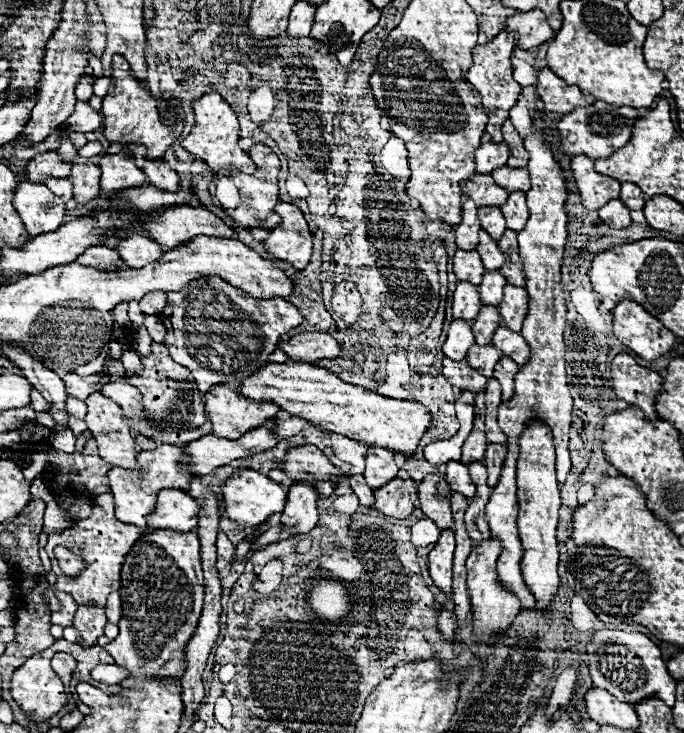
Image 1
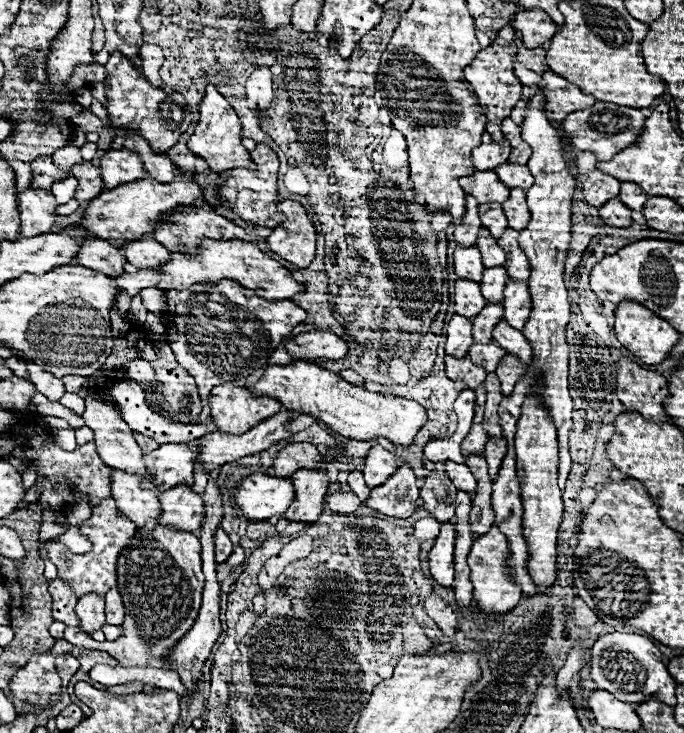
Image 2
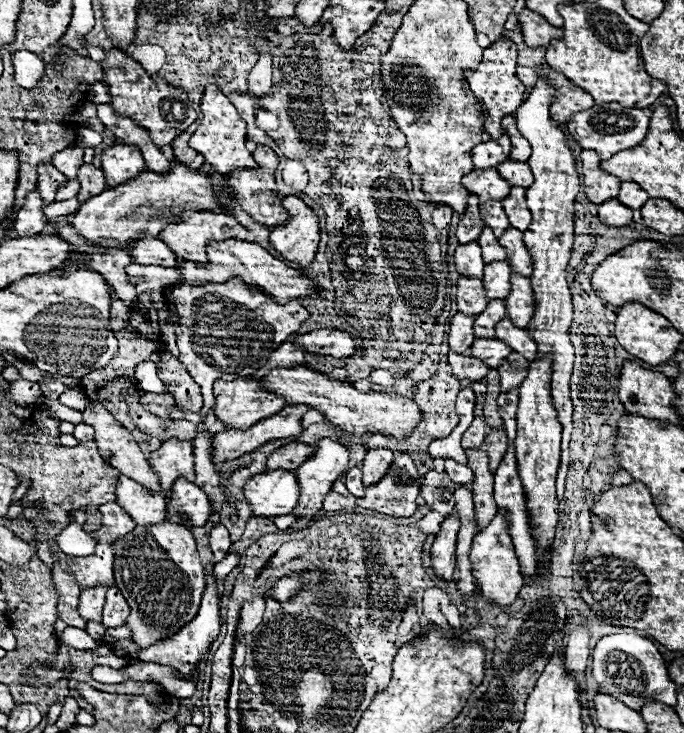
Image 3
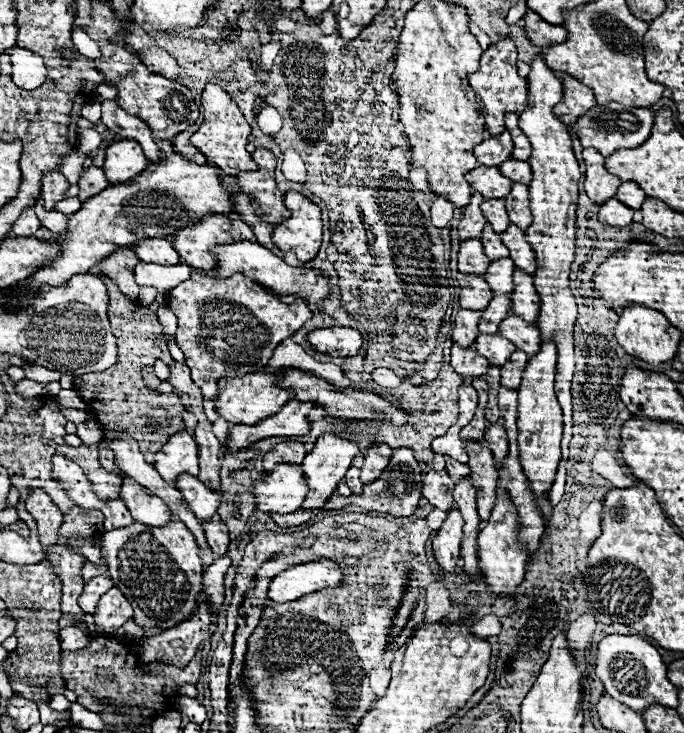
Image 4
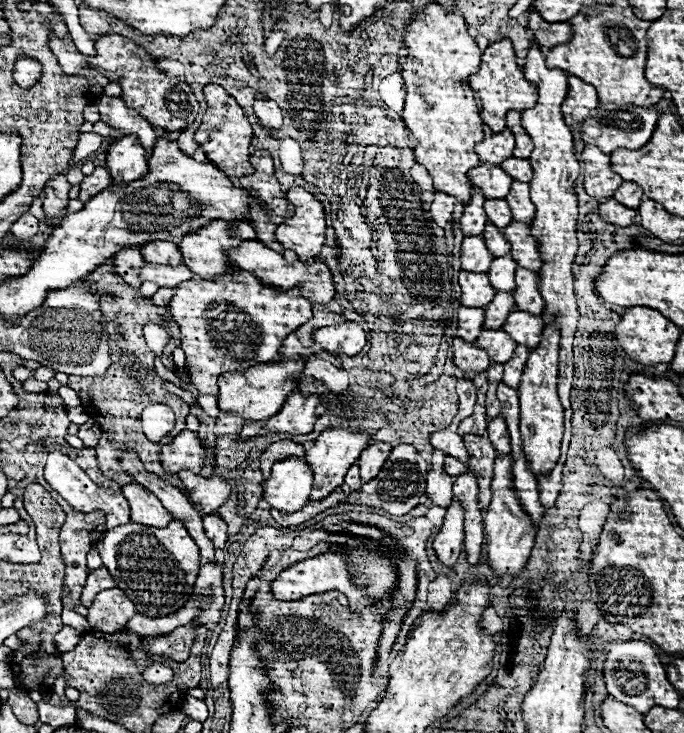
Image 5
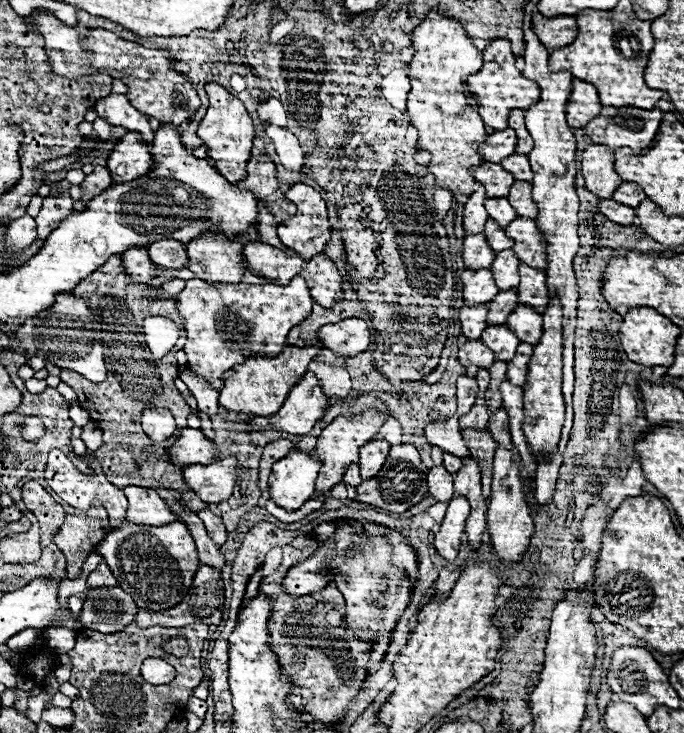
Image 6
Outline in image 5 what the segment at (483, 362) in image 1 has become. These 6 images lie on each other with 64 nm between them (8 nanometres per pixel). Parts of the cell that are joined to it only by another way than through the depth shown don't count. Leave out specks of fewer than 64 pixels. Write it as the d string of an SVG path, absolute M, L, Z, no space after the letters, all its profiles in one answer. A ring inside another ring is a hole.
M482 330L476 344L480 344L480 348L484 348L484 352L488 352L490 360L496 364L506 364L516 348L516 342L508 338L504 330Z

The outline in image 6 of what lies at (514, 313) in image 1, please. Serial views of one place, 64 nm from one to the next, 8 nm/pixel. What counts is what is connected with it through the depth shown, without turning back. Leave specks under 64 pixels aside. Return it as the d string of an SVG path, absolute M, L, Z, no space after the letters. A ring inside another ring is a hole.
M520 264L518 272L520 272L520 284L516 288L518 304L524 304L542 314L544 308L548 306L548 290L546 290L544 270L536 270L526 264Z

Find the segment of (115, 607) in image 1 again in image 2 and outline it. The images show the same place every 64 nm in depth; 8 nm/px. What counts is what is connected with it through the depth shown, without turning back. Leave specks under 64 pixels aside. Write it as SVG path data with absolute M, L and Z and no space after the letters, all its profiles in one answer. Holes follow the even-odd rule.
M110 590L106 594L106 622L120 626L124 620L124 604L118 590Z

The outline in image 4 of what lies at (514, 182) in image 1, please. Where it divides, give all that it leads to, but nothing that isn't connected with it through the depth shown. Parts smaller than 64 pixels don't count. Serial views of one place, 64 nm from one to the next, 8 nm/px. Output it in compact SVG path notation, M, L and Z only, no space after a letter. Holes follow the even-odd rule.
M506 160L504 164L498 166L500 172L504 172L504 176L508 176L512 182L518 182L518 184L530 184L532 180L532 170L530 170L530 164L524 162L524 160Z

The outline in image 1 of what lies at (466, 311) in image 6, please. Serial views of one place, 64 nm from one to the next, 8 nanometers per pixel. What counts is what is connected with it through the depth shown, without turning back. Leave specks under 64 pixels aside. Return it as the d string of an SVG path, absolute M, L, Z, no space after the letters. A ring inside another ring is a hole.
M454 320L448 328L448 336L442 346L442 352L450 360L464 360L470 346L474 346L474 334L470 330L470 324L464 320Z

